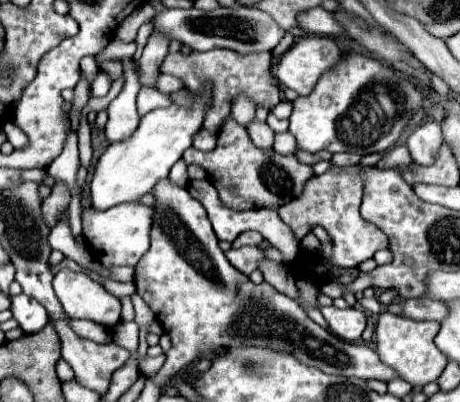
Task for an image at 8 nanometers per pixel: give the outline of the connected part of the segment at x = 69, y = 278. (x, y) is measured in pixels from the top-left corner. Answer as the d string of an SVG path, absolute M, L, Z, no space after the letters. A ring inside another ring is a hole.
M59 270L53 288L71 318L89 318L107 328L121 320L121 302L83 272Z

